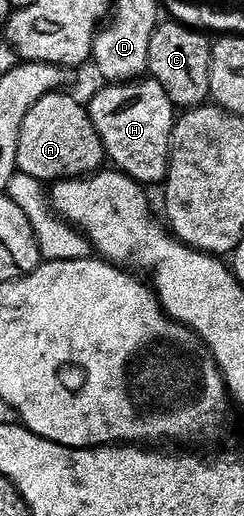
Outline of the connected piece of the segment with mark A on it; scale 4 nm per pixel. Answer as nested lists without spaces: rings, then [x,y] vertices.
[[[70,92],[40,96],[40,100],[28,108],[24,124],[20,124],[20,140],[16,140],[17,173],[37,178],[43,184],[53,184],[60,178],[84,178],[103,169],[107,161],[89,109],[66,93]]]

